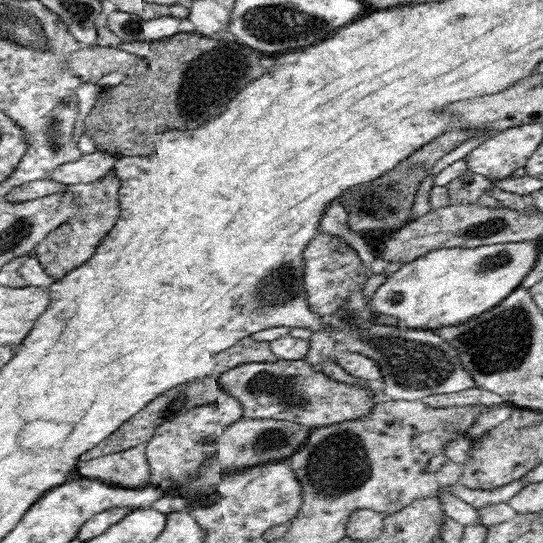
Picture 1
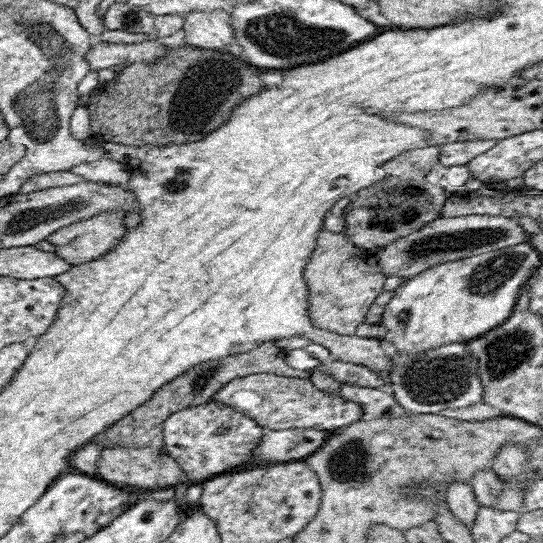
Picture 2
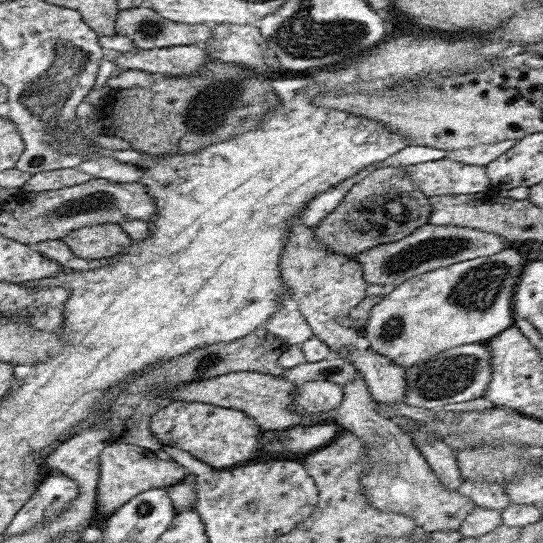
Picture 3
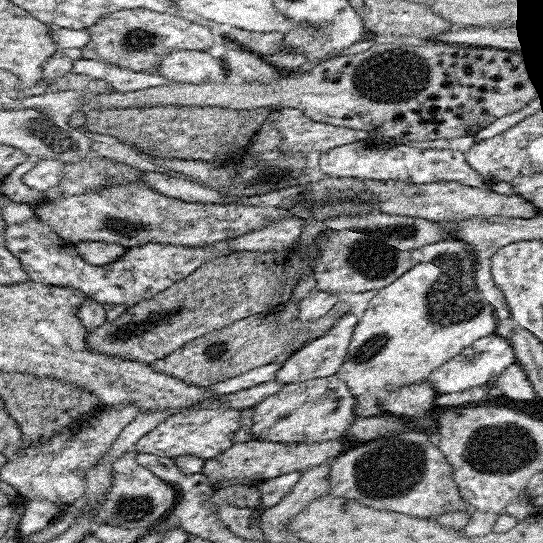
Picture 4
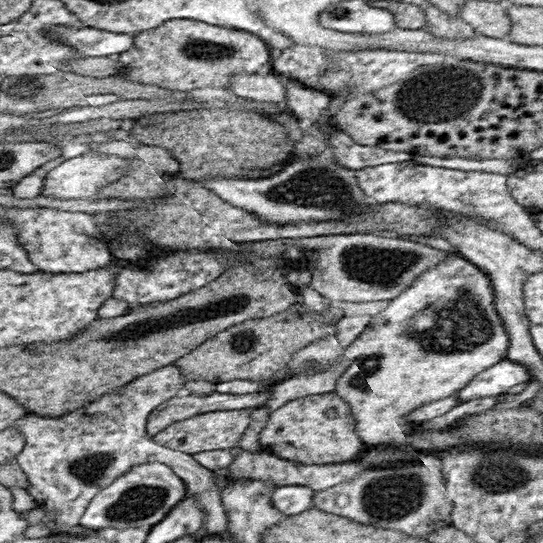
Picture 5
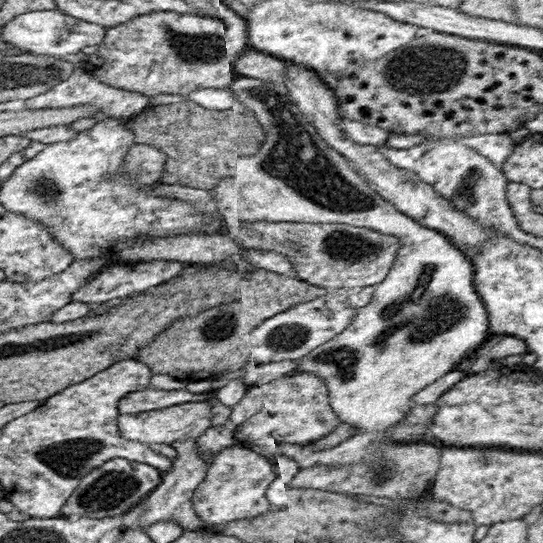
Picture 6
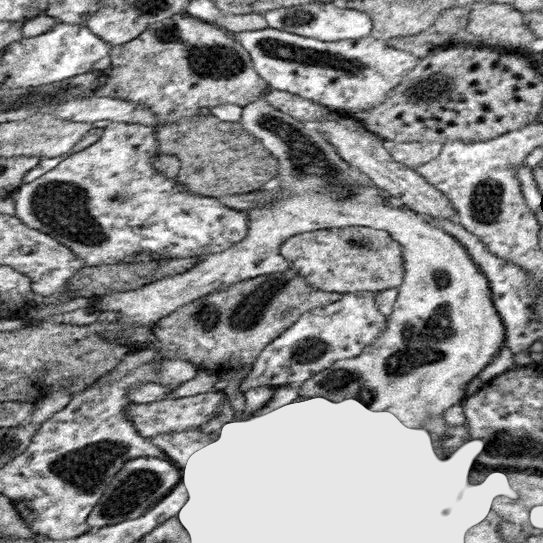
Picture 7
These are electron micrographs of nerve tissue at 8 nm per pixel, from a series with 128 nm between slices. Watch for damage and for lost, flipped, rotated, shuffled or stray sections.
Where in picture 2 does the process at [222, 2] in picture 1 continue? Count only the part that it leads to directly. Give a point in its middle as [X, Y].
[213, 30]

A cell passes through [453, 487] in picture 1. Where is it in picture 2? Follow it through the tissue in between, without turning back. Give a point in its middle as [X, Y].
[491, 526]

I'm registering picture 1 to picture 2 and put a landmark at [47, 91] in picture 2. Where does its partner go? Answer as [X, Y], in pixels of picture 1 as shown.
[54, 101]

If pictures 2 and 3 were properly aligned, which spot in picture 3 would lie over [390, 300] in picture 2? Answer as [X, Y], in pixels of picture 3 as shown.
[383, 300]

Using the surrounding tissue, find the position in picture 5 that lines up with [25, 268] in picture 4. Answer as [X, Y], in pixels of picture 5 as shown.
[42, 259]

